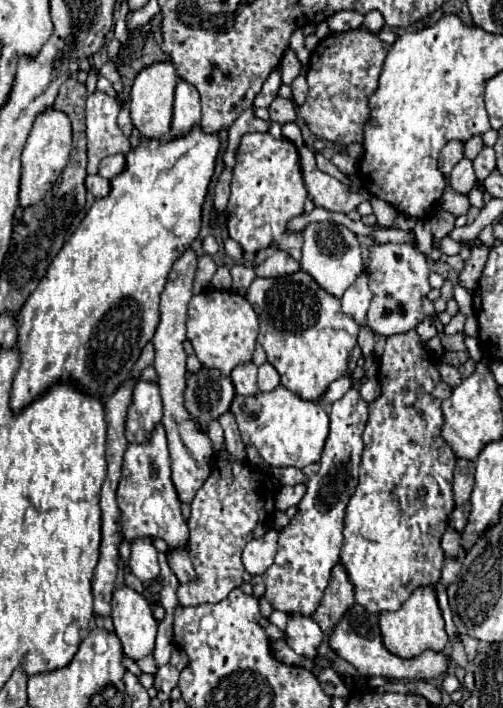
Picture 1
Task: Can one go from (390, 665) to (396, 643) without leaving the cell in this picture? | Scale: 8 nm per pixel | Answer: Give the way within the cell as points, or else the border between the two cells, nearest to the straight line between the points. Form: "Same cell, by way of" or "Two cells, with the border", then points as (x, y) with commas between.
Two cells, with the border (378, 615), (383, 644), (391, 654), (399, 656), (399, 658), (413, 659), (429, 650), (433, 652), (447, 652)

